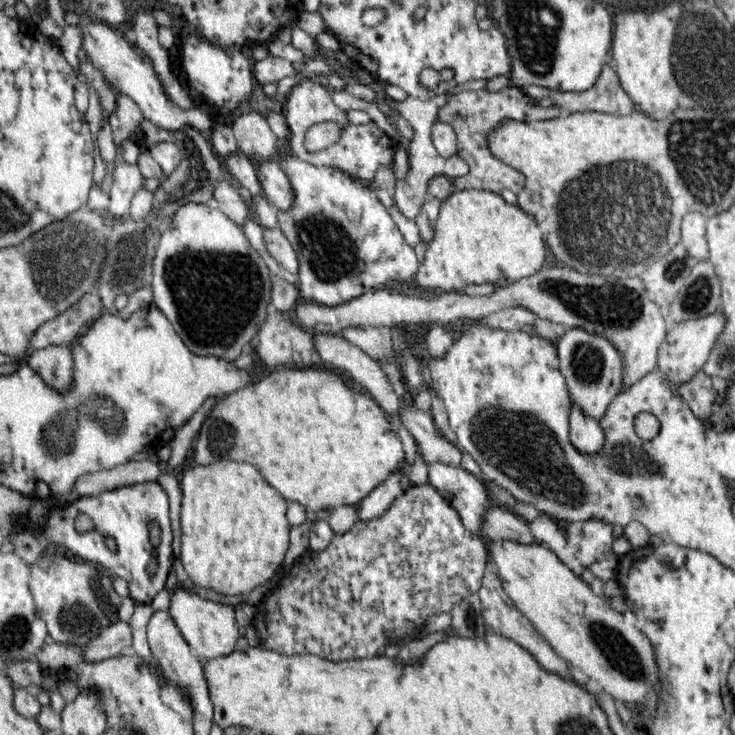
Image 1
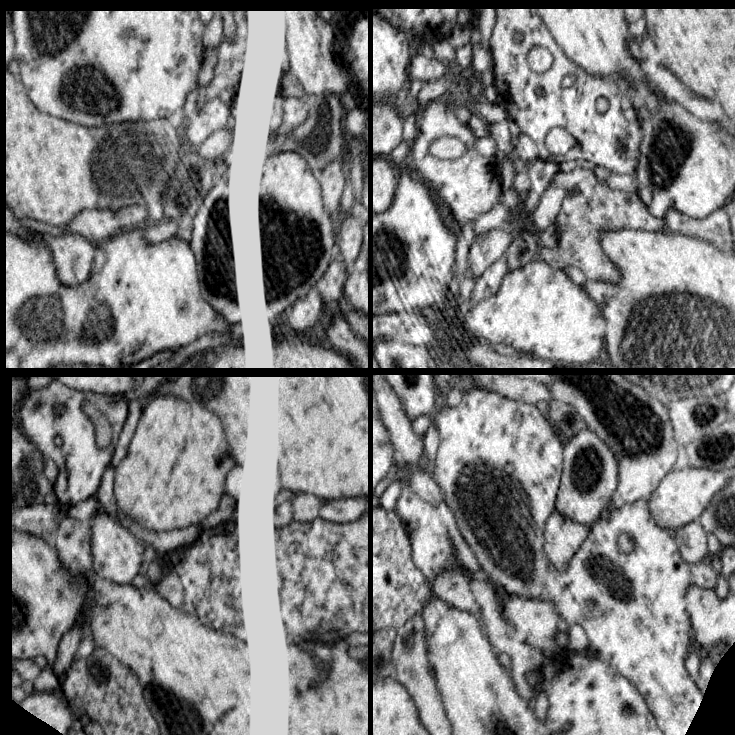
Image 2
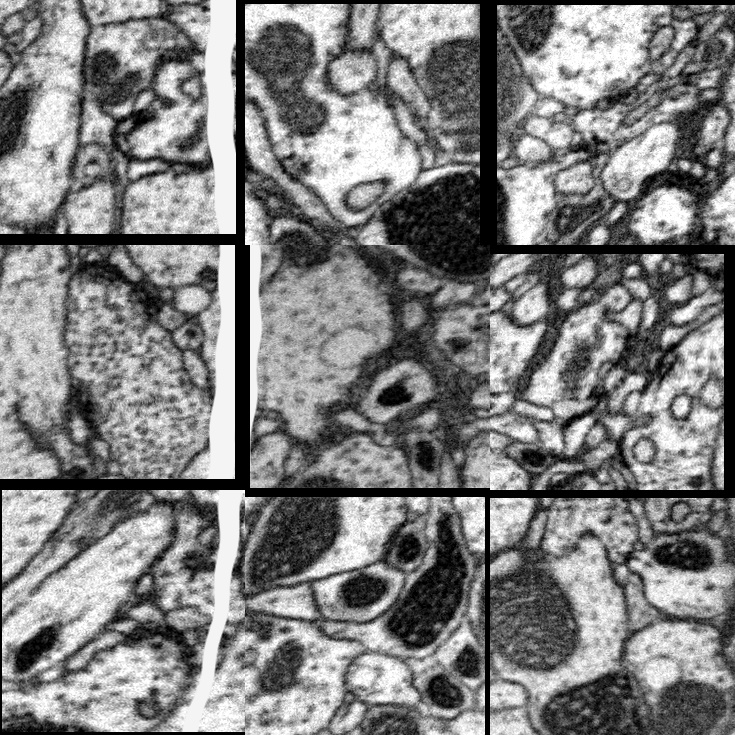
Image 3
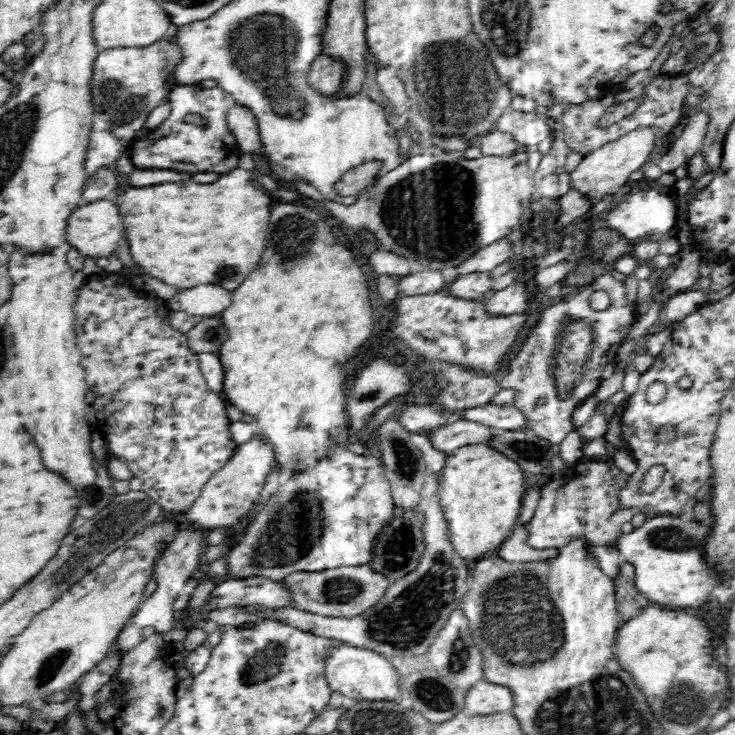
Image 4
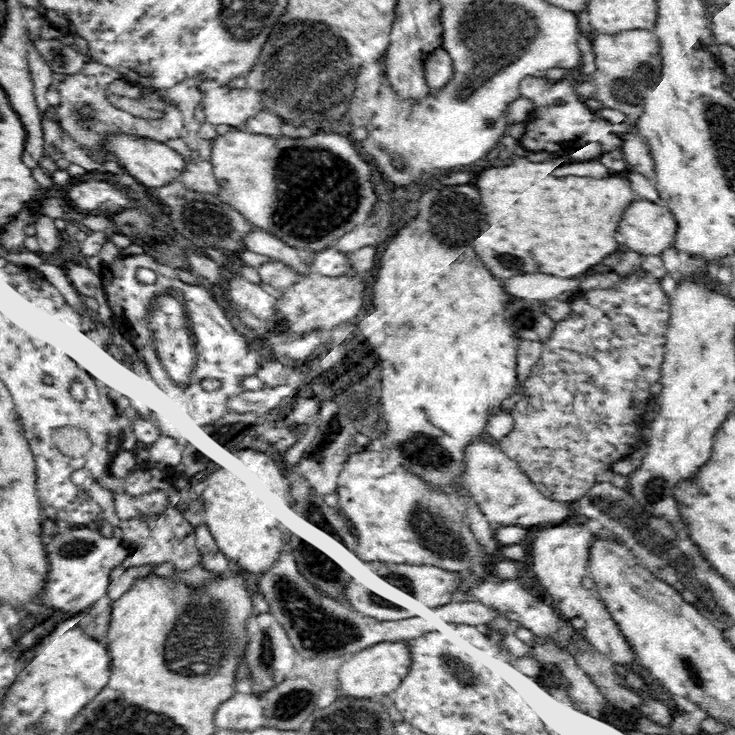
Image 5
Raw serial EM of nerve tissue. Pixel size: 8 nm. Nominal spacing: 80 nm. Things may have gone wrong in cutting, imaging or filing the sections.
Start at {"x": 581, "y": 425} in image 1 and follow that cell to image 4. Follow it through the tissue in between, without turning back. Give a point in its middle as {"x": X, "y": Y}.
{"x": 275, "y": 595}

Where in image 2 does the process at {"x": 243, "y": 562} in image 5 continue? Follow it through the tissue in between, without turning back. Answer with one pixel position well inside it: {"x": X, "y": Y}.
{"x": 537, "y": 310}

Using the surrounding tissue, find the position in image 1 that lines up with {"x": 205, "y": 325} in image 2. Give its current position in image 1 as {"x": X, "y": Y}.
{"x": 206, "y": 383}

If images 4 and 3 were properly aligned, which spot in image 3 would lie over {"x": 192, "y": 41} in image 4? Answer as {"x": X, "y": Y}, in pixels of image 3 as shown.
{"x": 179, "y": 22}

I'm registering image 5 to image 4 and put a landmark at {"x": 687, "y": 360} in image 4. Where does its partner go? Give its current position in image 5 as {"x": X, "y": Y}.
{"x": 40, "y": 355}

